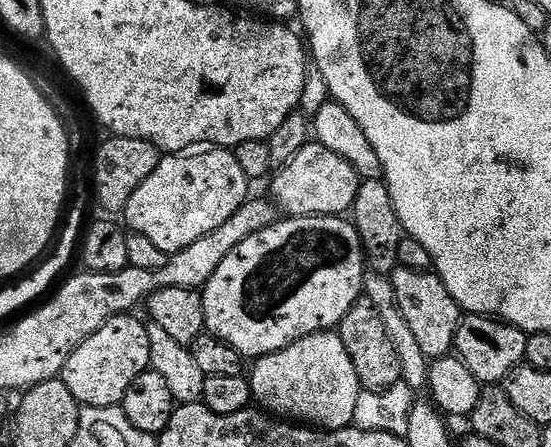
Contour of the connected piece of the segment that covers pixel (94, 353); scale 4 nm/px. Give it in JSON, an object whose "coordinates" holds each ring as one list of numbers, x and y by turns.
{"coordinates":[[127,314,112,318,68,358,60,379,68,386,68,390,72,390,79,405,110,409,121,405,132,382,136,382,136,378,140,378,140,374,151,367,150,332,136,317]]}

